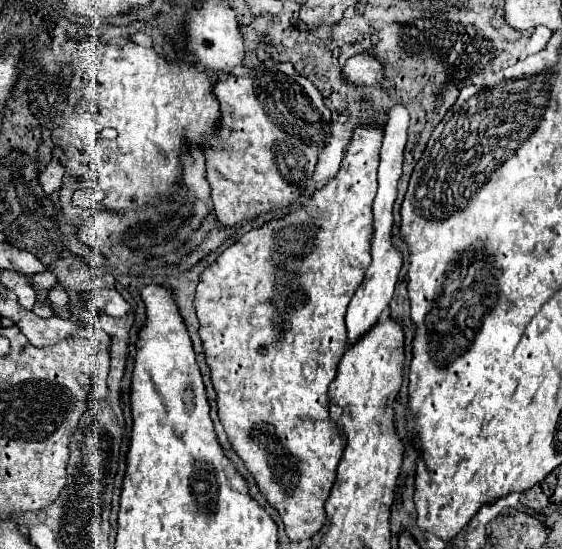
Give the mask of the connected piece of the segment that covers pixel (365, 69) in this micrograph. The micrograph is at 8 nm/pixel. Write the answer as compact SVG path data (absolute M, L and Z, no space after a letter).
M368 54L352 56L344 66L344 78L352 84L378 84L382 82L384 70L380 62Z

